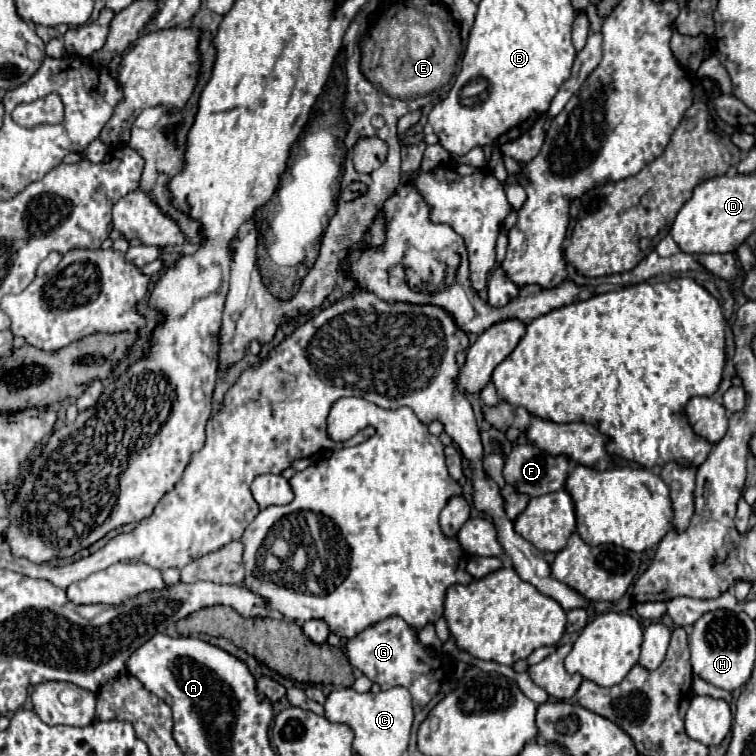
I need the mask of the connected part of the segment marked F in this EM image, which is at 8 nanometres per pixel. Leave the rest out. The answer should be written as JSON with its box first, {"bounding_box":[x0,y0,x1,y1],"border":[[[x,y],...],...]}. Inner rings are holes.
{"bounding_box":[503,443,569,497],"border":[[[531,443],[515,445],[505,457],[503,477],[519,493],[541,497],[565,489],[569,475],[569,459],[547,455]]]}

